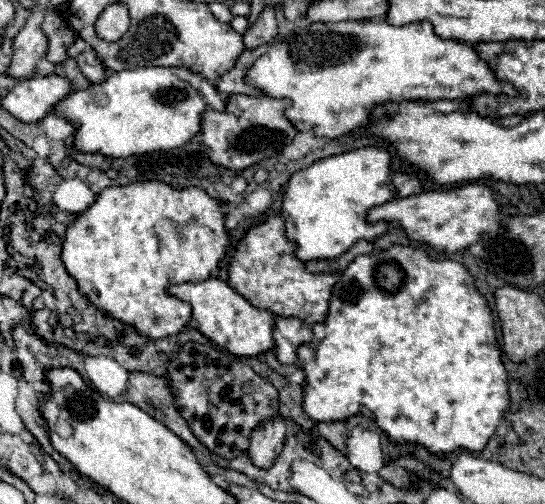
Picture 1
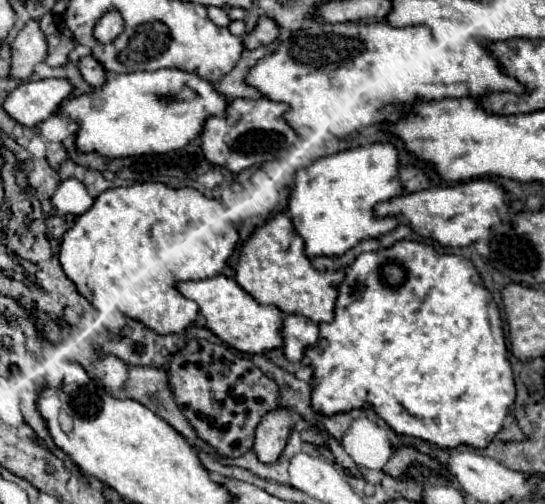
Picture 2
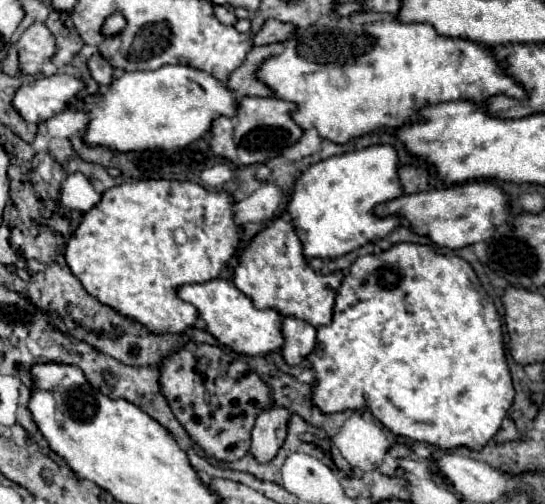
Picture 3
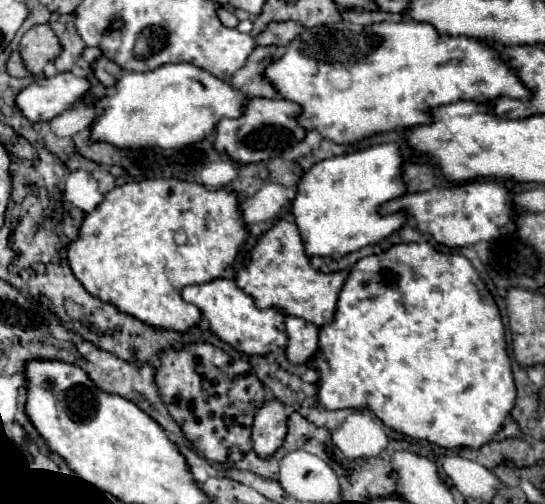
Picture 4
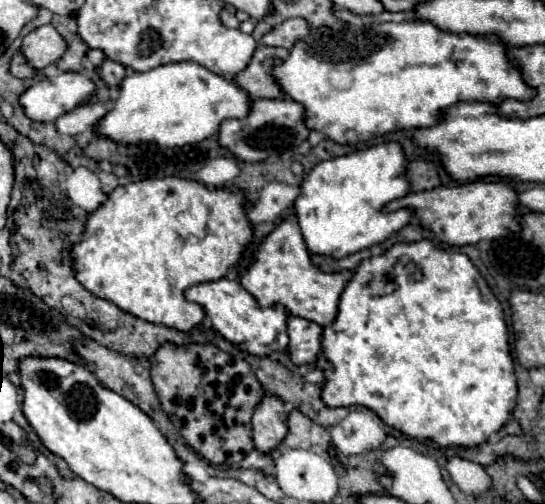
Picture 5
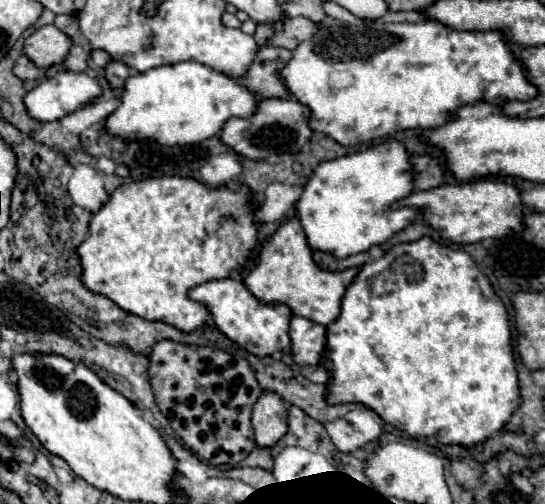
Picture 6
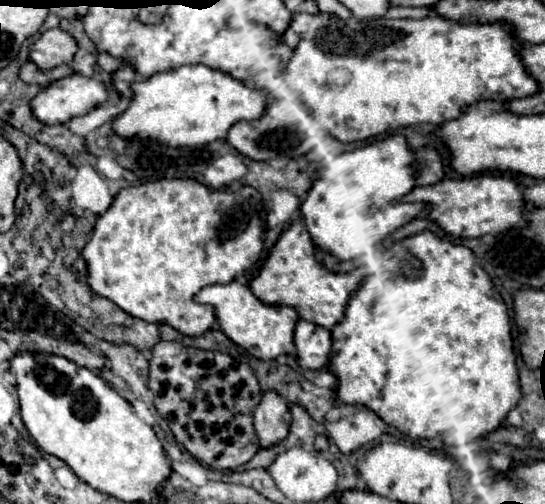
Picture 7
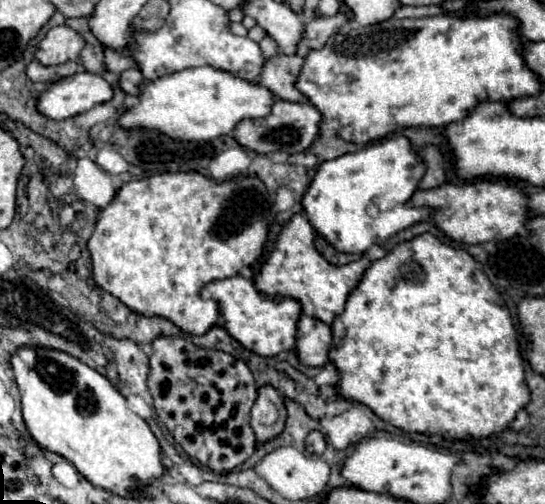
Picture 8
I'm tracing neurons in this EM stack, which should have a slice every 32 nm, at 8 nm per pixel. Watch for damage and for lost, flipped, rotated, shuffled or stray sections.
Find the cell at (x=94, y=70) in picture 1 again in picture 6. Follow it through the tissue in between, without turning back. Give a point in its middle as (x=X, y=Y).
(x=117, y=73)

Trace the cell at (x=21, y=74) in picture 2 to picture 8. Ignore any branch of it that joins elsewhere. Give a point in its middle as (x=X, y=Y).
(x=64, y=44)

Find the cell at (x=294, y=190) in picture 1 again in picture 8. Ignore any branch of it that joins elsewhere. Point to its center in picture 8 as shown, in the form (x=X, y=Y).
(x=361, y=200)

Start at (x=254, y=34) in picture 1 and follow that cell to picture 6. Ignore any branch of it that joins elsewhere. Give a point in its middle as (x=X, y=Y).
(x=297, y=30)

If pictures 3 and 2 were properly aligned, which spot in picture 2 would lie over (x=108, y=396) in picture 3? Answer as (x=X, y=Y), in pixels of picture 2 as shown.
(x=112, y=393)

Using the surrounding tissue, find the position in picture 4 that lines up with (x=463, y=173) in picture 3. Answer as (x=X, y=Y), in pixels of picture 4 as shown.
(x=463, y=173)

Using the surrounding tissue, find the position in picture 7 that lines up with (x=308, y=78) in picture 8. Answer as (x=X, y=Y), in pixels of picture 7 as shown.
(x=302, y=73)

